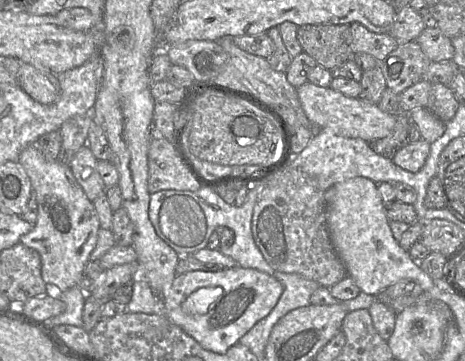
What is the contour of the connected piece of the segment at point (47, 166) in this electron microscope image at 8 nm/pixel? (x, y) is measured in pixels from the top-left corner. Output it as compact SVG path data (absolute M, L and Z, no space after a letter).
M33 145L27 146L17 160L25 169L35 193L38 205L38 217L33 229L22 235L20 242L36 250L40 254L41 275L46 284L56 285L61 292L78 286L82 272L97 244L100 222L97 212L83 189L75 179L68 164L59 160L47 161L42 153Z

